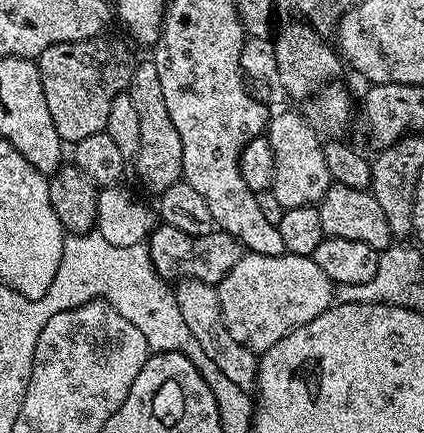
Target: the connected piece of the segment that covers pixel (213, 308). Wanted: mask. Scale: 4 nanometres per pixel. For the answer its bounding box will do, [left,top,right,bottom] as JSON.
[176,279,258,391]

